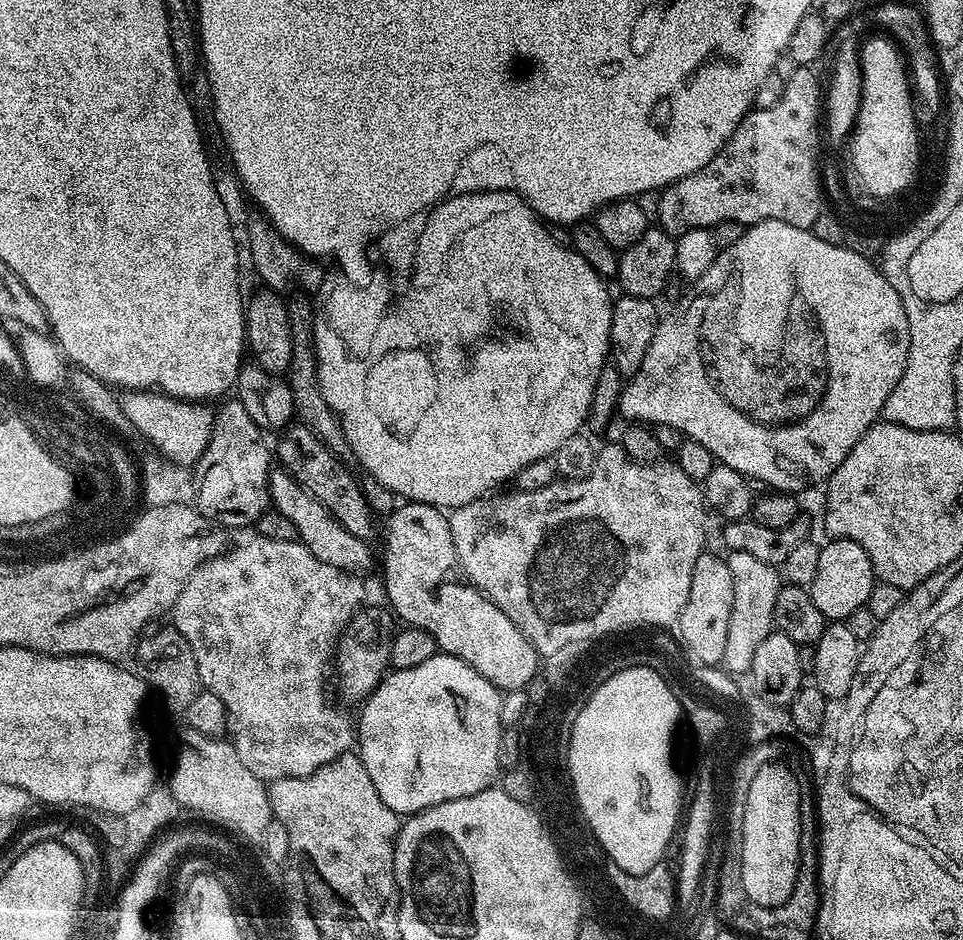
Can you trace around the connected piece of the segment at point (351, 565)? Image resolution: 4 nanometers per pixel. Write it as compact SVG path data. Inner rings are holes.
M279 466L269 471L268 498L275 511L286 514L286 518L294 522L300 543L306 546L306 550L310 550L310 554L314 554L314 558L318 558L318 562L326 562L326 566L338 566L338 570L348 572L351 576L363 577L364 572L371 570L369 541L354 538L354 534L350 534L350 530L346 530L346 526L342 526L342 522L338 522L338 518L334 518L334 514L330 514L322 502L318 502L318 498L310 495L291 474Z

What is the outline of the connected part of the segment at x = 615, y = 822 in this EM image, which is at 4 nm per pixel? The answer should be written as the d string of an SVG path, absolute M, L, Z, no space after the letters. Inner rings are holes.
M633 667L623 669L620 673L614 674L613 677L606 678L604 682L602 682L602 686L598 686L596 690L592 694L590 694L590 698L588 701L588 716L582 716L582 720L580 720L580 724L582 724L582 728L580 728L580 740L574 740L574 764L580 764L580 792L581 792L581 803L586 806L586 810L588 811L588 820L594 821L594 827L596 828L597 834L604 839L604 844L612 851L612 857L615 860L620 860L620 865L622 865L622 870L628 868L628 871L632 874L645 874L652 866L656 863L663 861L665 859L668 852L668 843L672 840L672 835L677 835L678 825L682 820L682 810L680 814L680 780L676 777L676 768L672 765L672 735L676 732L676 723L681 722L682 720L682 711L678 698L674 696L672 693L673 687L668 684L667 679L659 675L656 670L649 667Z

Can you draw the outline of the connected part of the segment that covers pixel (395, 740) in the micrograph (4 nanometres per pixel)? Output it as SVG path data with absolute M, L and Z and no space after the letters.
M437 654L426 658L426 662L421 662L418 666L410 666L410 670L389 671L375 690L363 701L364 709L360 712L360 720L358 716L358 755L366 766L366 774L370 774L370 782L374 782L374 790L378 790L378 798L382 798L382 802L386 802L390 810L407 818L415 813L425 812L426 809L438 806L442 802L466 798L470 794L478 794L486 788L493 787L502 768L500 763L501 699L501 689L496 688L486 678L482 678L482 674L478 674L469 664L462 662L456 656Z

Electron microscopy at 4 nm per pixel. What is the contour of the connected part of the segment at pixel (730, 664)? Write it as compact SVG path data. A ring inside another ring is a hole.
M728 552L726 559L730 566L730 578L734 578L734 606L730 614L730 627L726 630L726 650L722 650L720 664L724 672L740 678L743 672L744 675L751 673L754 653L774 630L774 601L778 599L782 576L773 565L750 554Z

